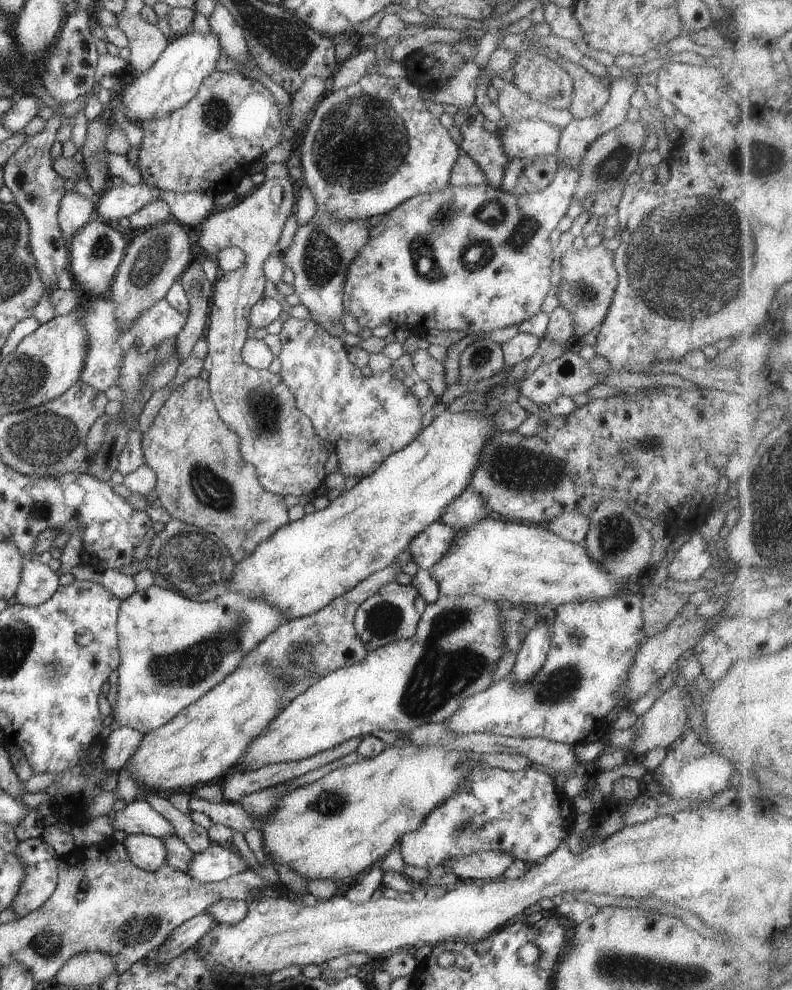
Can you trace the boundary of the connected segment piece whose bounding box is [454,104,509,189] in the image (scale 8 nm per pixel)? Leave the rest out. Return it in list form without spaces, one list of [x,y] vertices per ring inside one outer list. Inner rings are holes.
[[[475,104],[470,108],[460,109],[454,115],[454,125],[459,128],[463,138],[459,149],[482,169],[486,175],[486,185],[498,189],[503,183],[509,160],[498,133],[487,132],[482,126],[484,120]]]

